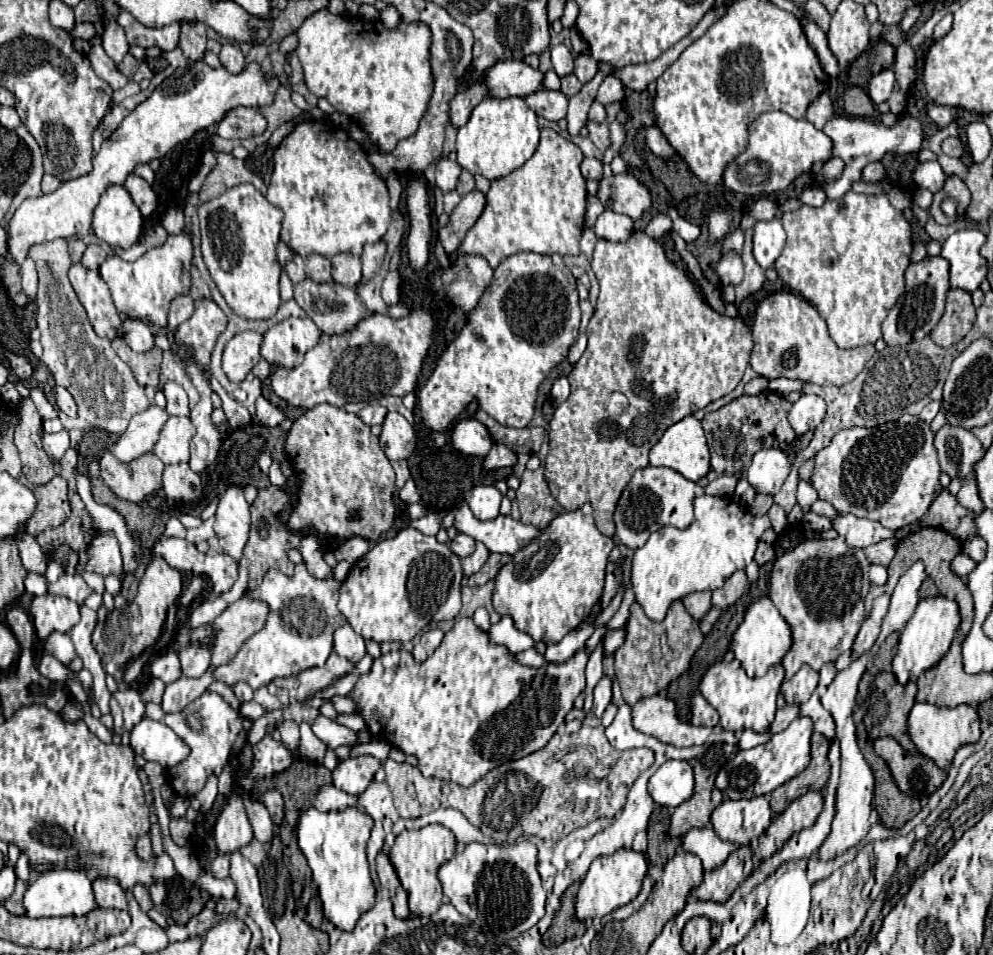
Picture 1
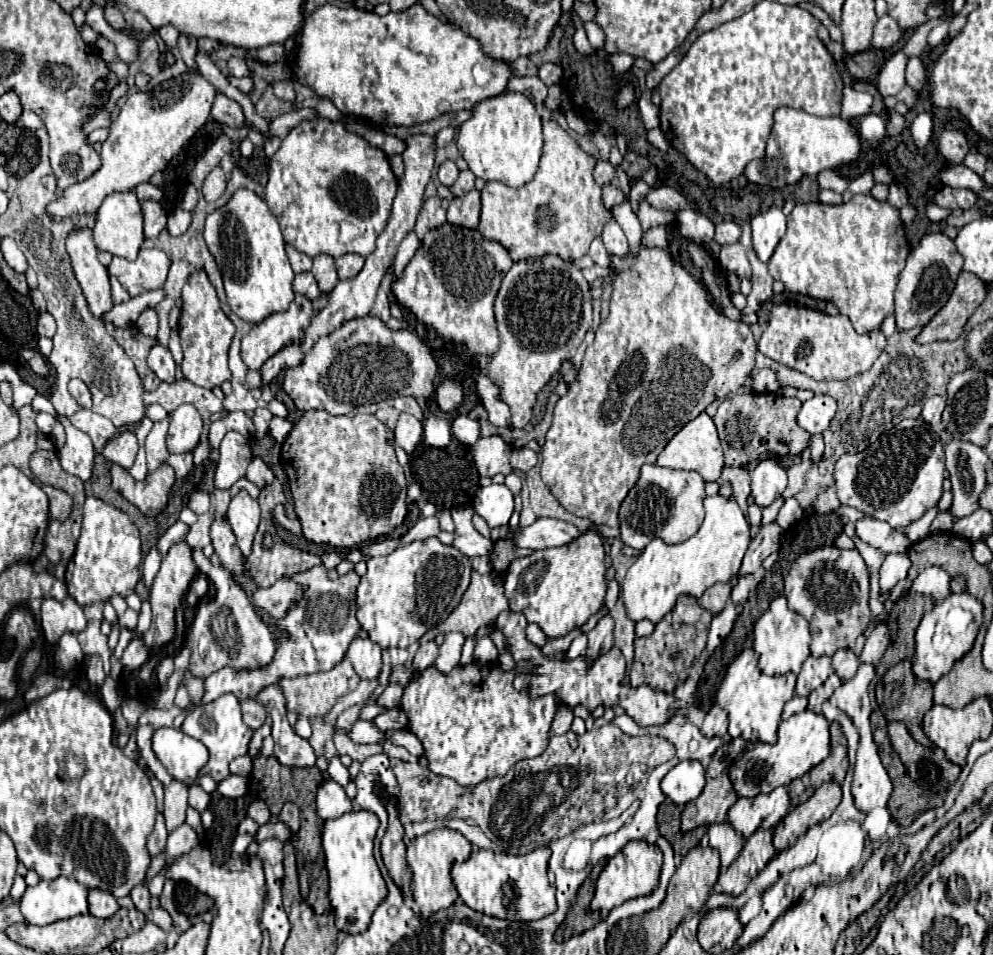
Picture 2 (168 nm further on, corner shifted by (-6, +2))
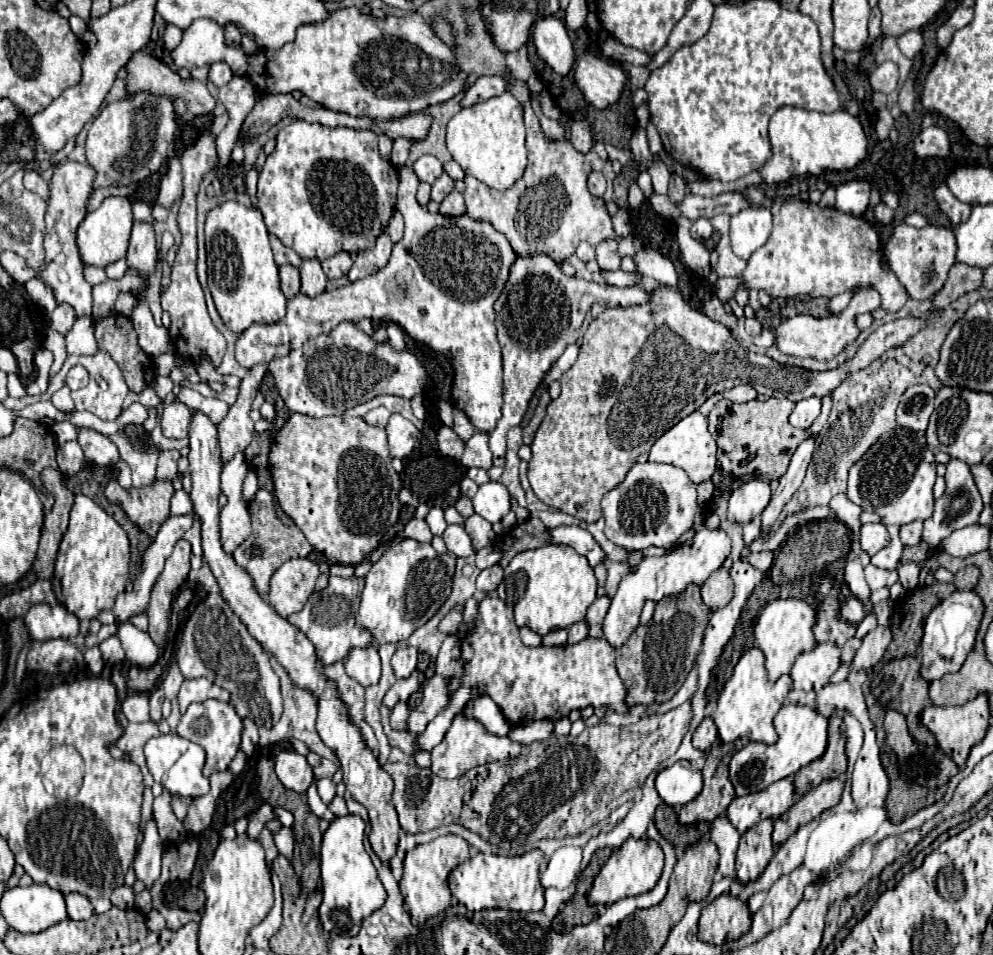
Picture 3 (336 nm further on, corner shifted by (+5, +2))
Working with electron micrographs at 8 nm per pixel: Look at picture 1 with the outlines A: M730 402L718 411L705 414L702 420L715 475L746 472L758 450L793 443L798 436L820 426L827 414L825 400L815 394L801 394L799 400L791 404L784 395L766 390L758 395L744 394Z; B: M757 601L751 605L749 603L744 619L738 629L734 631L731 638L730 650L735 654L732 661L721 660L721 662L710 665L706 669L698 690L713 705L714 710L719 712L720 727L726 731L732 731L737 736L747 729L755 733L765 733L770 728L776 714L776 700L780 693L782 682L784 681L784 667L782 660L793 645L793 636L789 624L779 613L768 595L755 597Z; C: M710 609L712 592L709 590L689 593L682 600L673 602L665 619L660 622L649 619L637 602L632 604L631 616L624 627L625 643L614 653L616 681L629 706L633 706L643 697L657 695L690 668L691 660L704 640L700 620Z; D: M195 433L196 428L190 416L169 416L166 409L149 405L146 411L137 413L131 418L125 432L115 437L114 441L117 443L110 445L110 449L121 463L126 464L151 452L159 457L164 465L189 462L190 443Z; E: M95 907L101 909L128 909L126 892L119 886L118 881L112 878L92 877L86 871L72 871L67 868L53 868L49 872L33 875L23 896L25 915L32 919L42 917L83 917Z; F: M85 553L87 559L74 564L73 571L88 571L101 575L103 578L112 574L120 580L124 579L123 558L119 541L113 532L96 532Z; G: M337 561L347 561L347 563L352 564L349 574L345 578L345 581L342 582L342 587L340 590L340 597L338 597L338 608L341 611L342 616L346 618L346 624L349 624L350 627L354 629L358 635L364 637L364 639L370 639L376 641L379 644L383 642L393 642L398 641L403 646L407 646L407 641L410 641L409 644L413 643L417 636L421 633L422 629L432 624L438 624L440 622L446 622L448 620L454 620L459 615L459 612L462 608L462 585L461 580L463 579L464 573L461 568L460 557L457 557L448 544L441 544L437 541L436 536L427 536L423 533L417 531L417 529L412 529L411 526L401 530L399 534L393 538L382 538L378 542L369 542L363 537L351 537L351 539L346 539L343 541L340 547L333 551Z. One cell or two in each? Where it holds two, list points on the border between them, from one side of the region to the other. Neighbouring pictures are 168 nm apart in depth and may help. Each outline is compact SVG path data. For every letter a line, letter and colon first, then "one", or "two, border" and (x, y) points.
A: two, border (792, 404), (787, 413), (787, 420), (797, 436)
B: two, border (735, 659), (739, 661), (745, 672), (752, 677), (760, 676), (773, 664), (781, 664)
C: two, border (682, 600), (684, 608), (699, 621)
D: two, border (170, 416), (162, 425), (158, 438), (152, 446), (152, 451)
E: two, border (93, 877), (91, 888), (97, 906)
F: one
G: two, border (373, 543), (369, 550), (352, 564)

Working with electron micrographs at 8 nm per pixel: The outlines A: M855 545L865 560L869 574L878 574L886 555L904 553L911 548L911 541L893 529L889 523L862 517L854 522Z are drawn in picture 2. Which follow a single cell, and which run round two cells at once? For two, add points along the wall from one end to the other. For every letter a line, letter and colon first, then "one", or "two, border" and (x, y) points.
A: two, border (859, 538), (867, 544), (880, 548), (886, 554)

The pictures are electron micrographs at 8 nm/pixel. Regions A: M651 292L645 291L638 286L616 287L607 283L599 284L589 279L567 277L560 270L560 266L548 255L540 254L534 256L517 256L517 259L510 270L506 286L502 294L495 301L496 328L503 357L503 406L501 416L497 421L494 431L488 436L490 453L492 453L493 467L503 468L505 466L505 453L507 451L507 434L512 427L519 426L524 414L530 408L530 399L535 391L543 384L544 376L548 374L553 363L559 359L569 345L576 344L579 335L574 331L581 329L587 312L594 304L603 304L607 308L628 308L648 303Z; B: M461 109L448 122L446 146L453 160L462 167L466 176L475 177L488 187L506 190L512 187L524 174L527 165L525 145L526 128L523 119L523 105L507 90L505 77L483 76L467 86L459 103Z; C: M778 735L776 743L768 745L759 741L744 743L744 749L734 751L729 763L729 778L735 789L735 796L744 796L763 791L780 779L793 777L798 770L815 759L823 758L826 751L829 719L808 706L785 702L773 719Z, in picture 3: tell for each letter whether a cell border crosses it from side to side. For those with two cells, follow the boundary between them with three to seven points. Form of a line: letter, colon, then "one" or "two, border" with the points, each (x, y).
A: one
B: two, border (506, 89), (496, 96), (461, 108)
C: one

